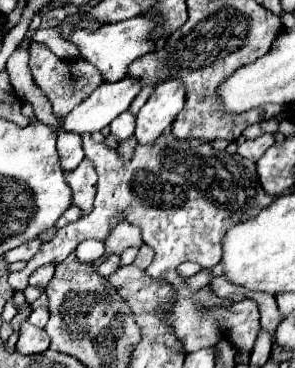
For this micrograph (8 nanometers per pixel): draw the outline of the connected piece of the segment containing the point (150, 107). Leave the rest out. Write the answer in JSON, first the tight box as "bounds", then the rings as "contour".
{"bounds":[135,80,185,144],"contour":[[[167,80],[159,84],[145,106],[137,114],[135,138],[139,144],[149,144],[161,136],[161,132],[171,126],[179,110],[183,110],[185,90],[183,84],[175,80]]]}

